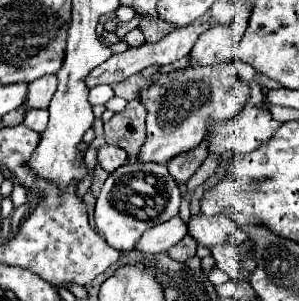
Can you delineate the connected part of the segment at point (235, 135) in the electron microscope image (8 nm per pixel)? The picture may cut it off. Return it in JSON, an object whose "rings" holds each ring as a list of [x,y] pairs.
{"rings":[[[242,109],[234,119],[210,127],[210,151],[218,153],[218,157],[226,149],[234,153],[250,153],[272,137],[278,123],[280,121],[274,121],[266,109]]]}

